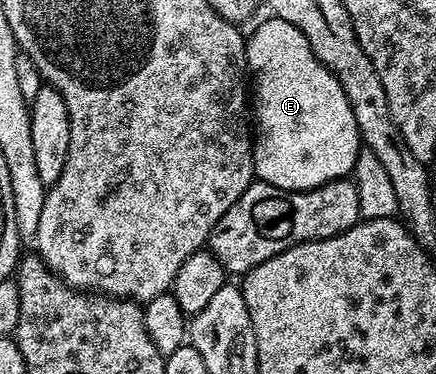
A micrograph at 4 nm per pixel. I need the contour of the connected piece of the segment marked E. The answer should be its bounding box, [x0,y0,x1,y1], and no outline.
[246,17,363,191]

